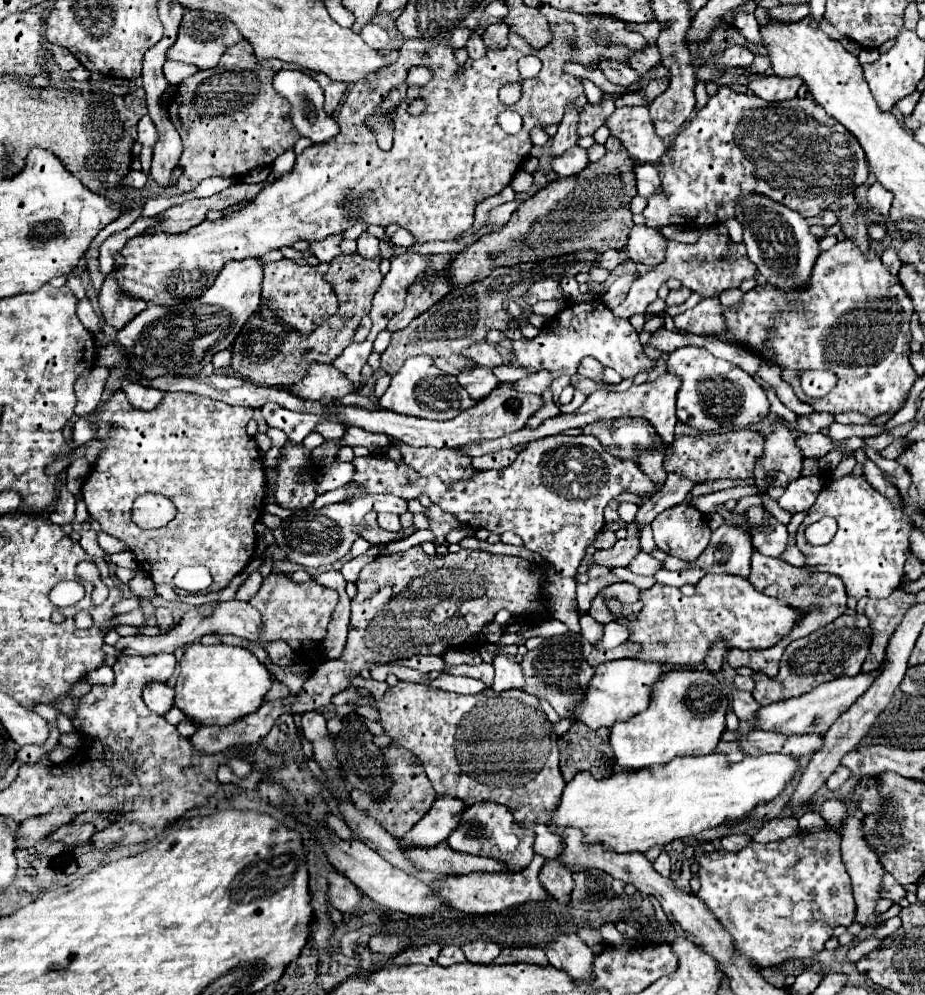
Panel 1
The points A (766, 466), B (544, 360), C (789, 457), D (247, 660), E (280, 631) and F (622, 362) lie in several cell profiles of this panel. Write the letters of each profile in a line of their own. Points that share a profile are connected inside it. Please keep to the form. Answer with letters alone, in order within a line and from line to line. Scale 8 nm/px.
A C
B F
D
E

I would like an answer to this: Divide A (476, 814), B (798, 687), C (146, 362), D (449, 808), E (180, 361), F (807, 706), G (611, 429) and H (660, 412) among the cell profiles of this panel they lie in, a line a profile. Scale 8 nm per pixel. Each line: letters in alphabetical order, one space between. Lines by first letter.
A
B
C E
D
F
G
H

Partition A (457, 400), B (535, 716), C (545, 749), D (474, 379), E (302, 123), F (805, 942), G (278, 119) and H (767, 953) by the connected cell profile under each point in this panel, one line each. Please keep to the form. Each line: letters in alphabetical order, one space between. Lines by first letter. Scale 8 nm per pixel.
A
B C
D
E
F H
G

